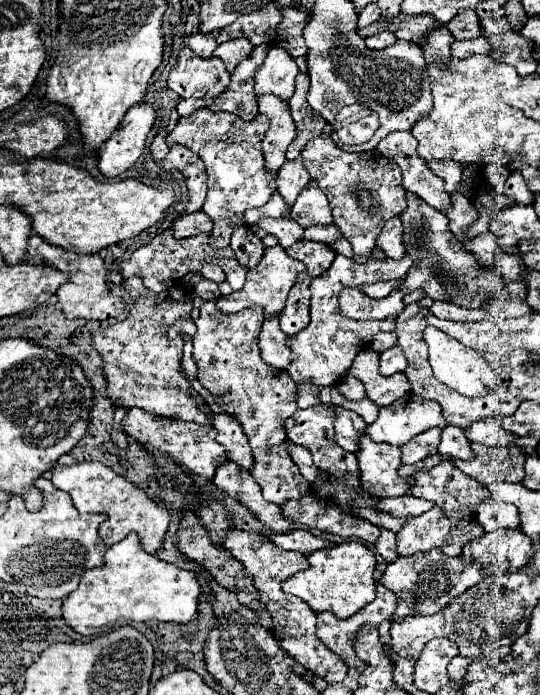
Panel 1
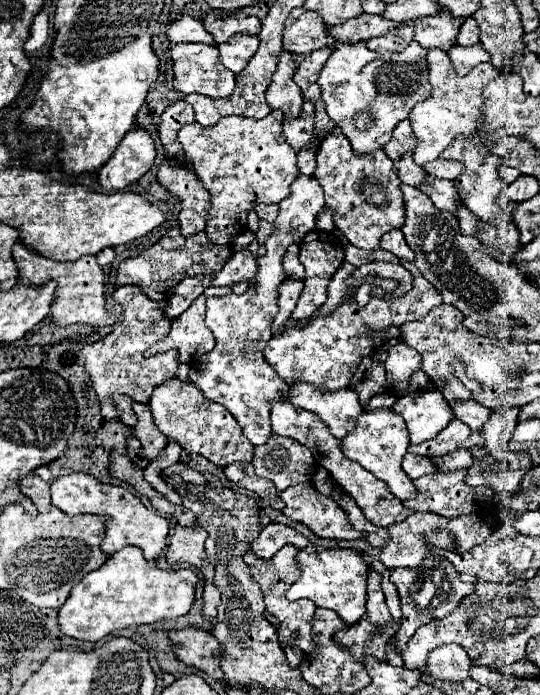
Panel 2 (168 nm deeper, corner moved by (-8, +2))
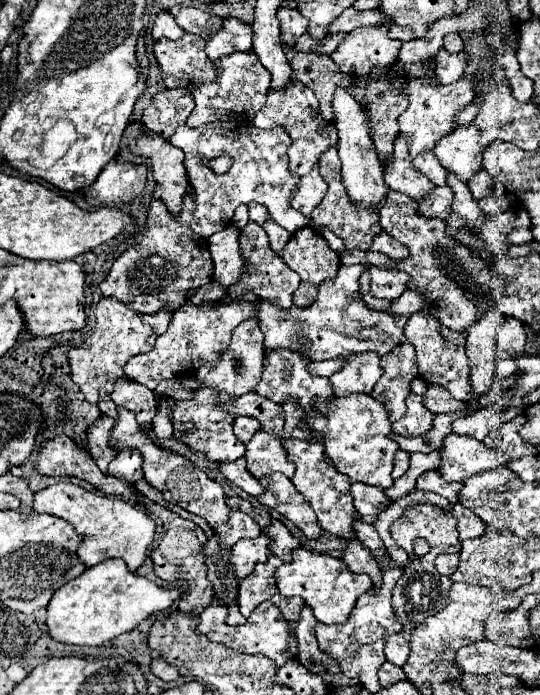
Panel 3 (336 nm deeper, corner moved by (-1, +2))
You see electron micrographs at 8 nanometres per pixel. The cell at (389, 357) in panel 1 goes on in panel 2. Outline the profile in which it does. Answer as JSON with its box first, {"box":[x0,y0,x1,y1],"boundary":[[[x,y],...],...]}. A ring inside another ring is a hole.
{"box":[385,342,421,396],"boundary":[[[399,342],[389,348],[389,358],[385,362],[387,380],[389,380],[389,394],[401,396],[401,392],[407,388],[409,376],[421,368],[421,356],[415,348],[411,348],[405,342]]]}

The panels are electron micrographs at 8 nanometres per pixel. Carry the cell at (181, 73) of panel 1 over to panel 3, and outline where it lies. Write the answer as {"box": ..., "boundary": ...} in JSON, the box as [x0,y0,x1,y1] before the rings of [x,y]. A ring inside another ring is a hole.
{"box":[154,32,216,90],"boundary":[[[190,32],[180,40],[154,42],[154,56],[168,88],[194,90],[216,78],[214,62],[206,56],[204,46],[204,38]]]}

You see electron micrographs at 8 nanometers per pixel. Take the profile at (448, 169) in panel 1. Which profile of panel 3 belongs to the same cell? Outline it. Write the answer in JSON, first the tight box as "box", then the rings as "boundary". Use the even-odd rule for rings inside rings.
{"box":[412,152,446,186],"boundary":[[[424,152],[412,160],[414,168],[422,172],[434,186],[444,186],[446,184],[446,168],[438,162],[434,152]]]}

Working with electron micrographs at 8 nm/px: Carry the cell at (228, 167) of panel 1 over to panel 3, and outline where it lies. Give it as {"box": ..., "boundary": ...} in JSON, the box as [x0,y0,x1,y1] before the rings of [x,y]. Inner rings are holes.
{"box":[170,124,308,238],"boundary":[[[204,124],[200,128],[178,126],[174,136],[170,138],[174,146],[178,146],[184,154],[184,166],[188,170],[188,180],[196,190],[196,210],[192,220],[192,230],[202,236],[210,238],[212,234],[224,230],[234,216],[234,210],[240,204],[260,202],[268,206],[270,216],[274,222],[284,226],[288,232],[296,232],[308,226],[308,218],[290,206],[290,198],[296,192],[298,176],[288,170],[288,144],[290,136],[284,128],[274,130],[260,130],[252,124]],[[228,154],[234,158],[230,172],[214,174],[206,168],[200,158],[206,156],[208,160]]]}

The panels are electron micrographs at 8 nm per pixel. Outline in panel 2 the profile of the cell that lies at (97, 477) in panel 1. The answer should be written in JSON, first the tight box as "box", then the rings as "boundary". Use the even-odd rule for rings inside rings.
{"box":[51,472,169,560],"boundary":[[[73,472],[73,474],[57,478],[51,484],[51,502],[53,502],[53,506],[61,508],[69,516],[75,516],[75,514],[107,514],[107,516],[111,516],[113,520],[107,522],[107,534],[101,542],[101,550],[105,554],[115,554],[123,546],[131,544],[131,546],[139,546],[147,560],[155,560],[165,548],[167,534],[169,534],[169,518],[163,518],[155,510],[147,508],[141,502],[141,498],[137,498],[123,486],[105,484],[87,472]]]}

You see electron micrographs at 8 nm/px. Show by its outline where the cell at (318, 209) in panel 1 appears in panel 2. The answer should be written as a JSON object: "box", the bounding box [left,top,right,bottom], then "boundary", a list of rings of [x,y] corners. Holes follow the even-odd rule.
{"box":[315,206,335,232],"boundary":[[[327,206],[319,212],[319,216],[317,216],[317,220],[315,220],[315,228],[317,228],[317,230],[323,230],[323,232],[331,232],[331,230],[335,228],[333,214],[331,214],[331,210],[329,210]]]}

